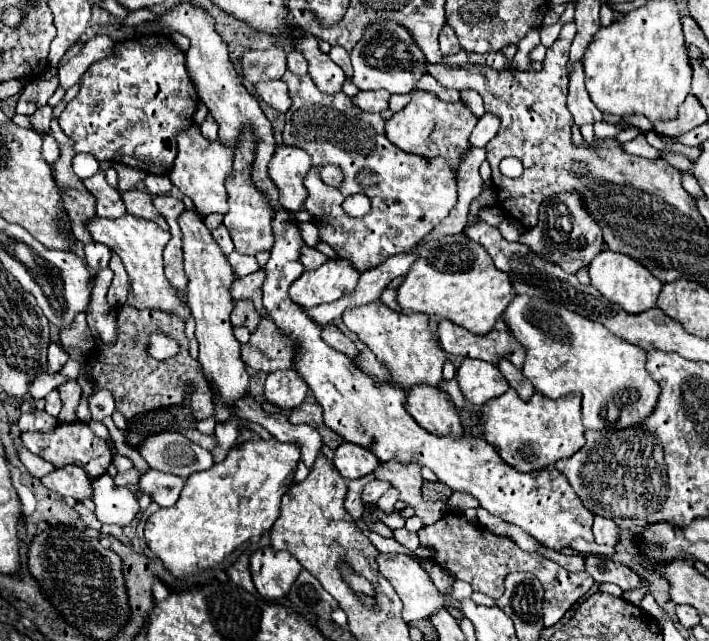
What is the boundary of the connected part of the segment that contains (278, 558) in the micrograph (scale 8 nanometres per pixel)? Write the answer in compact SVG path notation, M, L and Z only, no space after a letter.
M268 546L252 554L250 570L260 596L274 602L288 596L302 566L290 552L278 552Z

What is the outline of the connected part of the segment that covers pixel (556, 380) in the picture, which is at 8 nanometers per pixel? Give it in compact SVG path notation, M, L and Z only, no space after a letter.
M514 296L510 306L504 312L504 320L514 334L514 338L526 348L526 362L524 362L524 376L534 384L536 392L548 398L560 398L568 392L582 394L582 424L588 430L602 430L602 432L616 432L626 430L632 424L638 424L654 412L658 404L660 388L656 380L646 372L646 350L628 344L626 340L616 338L610 334L602 324L592 322L576 312L568 312L566 308L548 306L542 300L528 298L528 296Z

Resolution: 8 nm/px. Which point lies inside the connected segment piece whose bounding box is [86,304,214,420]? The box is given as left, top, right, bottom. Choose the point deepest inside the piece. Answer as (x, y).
(140, 383)

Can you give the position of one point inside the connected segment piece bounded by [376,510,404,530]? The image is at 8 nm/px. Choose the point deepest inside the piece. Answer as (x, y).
(394, 520)

